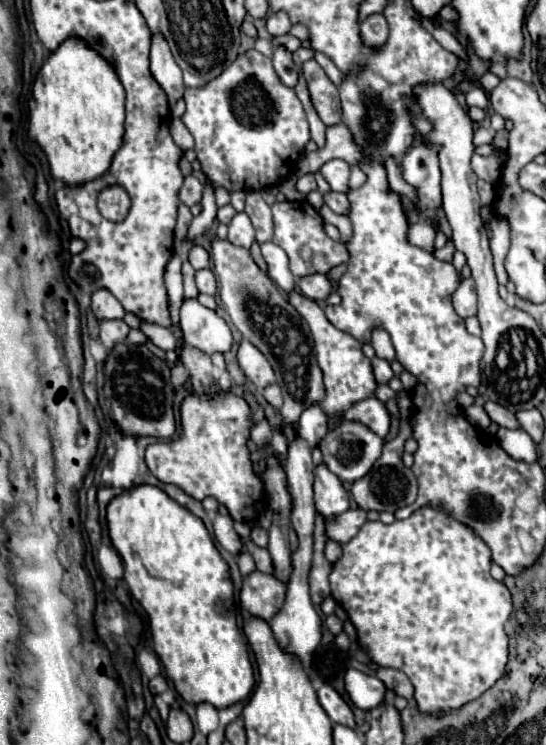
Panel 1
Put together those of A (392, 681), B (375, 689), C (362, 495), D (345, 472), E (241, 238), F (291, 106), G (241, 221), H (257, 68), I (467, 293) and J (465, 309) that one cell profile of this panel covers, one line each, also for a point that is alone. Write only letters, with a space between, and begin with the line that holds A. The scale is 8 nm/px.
A
B
C
D
E G
F H
I J

